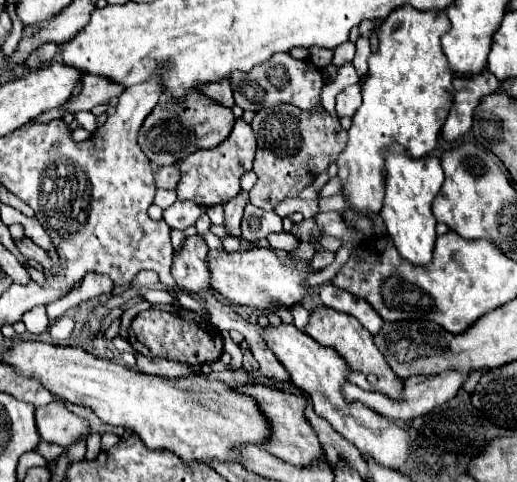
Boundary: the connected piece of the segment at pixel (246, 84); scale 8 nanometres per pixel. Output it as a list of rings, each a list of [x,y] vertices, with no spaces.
[[[275,53],[263,65],[251,69],[249,73],[233,73],[229,77],[231,87],[235,89],[235,105],[243,111],[261,111],[263,107],[273,107],[277,103],[291,103],[303,111],[319,111],[321,105],[321,89],[325,85],[321,69],[311,61],[293,59],[289,53]]]

